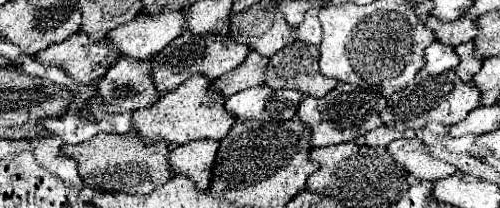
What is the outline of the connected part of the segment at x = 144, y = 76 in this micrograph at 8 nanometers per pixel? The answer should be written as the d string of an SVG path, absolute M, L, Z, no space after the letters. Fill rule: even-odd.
M119 57L115 65L97 81L97 95L93 95L85 107L79 111L79 117L85 121L101 121L103 115L119 115L119 113L129 113L137 109L147 109L151 107L159 95L155 93L153 87L153 77L151 77L151 61L131 61L125 57Z

